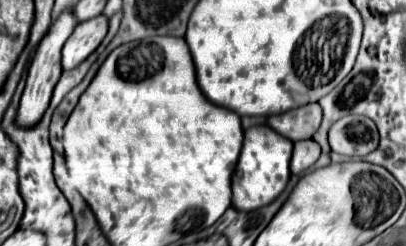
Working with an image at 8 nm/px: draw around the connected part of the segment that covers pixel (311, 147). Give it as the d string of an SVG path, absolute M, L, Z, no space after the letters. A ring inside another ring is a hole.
M301 140L295 144L293 148L293 158L291 158L291 172L293 174L301 174L305 170L309 170L317 158L321 156L321 148L315 140Z

